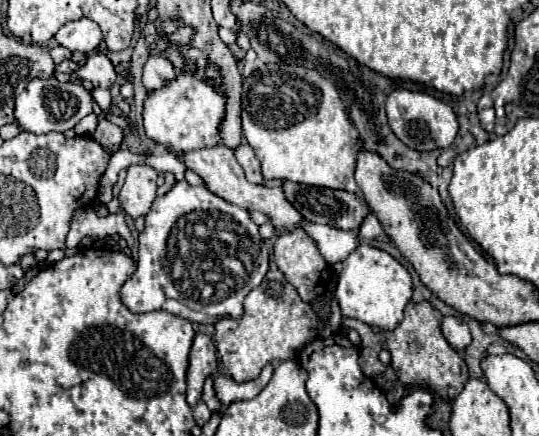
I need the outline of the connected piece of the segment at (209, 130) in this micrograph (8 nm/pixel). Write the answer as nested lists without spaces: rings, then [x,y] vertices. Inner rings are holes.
[[[184,45],[178,49],[186,61],[186,69],[180,77],[168,81],[162,89],[148,93],[144,101],[144,129],[146,135],[162,143],[168,151],[182,153],[200,147],[212,147],[220,143],[220,125],[226,115],[226,95],[222,89],[222,73],[208,55],[194,45]],[[206,79],[218,79],[218,85],[208,83]]]

